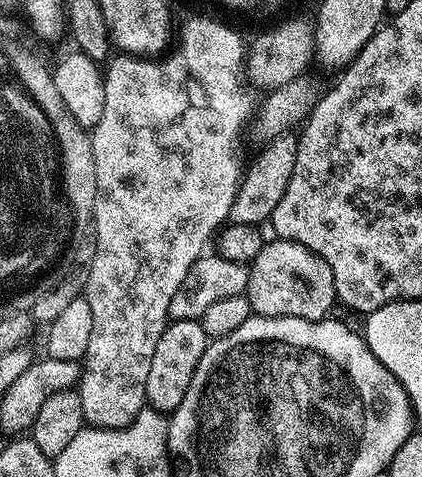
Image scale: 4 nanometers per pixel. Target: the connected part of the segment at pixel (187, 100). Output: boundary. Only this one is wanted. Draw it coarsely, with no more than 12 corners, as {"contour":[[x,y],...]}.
{"contour":[[189,18],[117,56],[92,127],[79,393],[146,409],[169,305],[226,225],[247,46]]}

